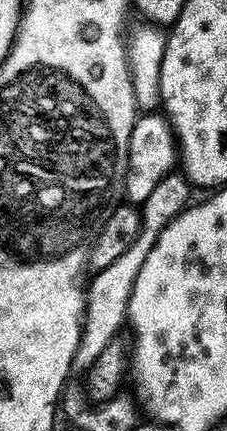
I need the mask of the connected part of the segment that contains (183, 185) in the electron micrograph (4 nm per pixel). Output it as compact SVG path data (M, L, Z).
M173 173L160 181L150 193L147 201L141 206L139 237L135 239L129 249L126 249L126 253L118 257L117 261L111 262L106 269L97 272L92 277L93 280L89 280L85 292L84 326L80 333L79 347L75 350L72 362L75 374L85 374L90 365L98 359L102 350L106 349L106 345L125 326L134 280L138 277L138 272L142 269L142 264L146 261L150 249L157 243L157 237L160 236L162 229L189 204L190 193L192 193L191 183L182 173Z

